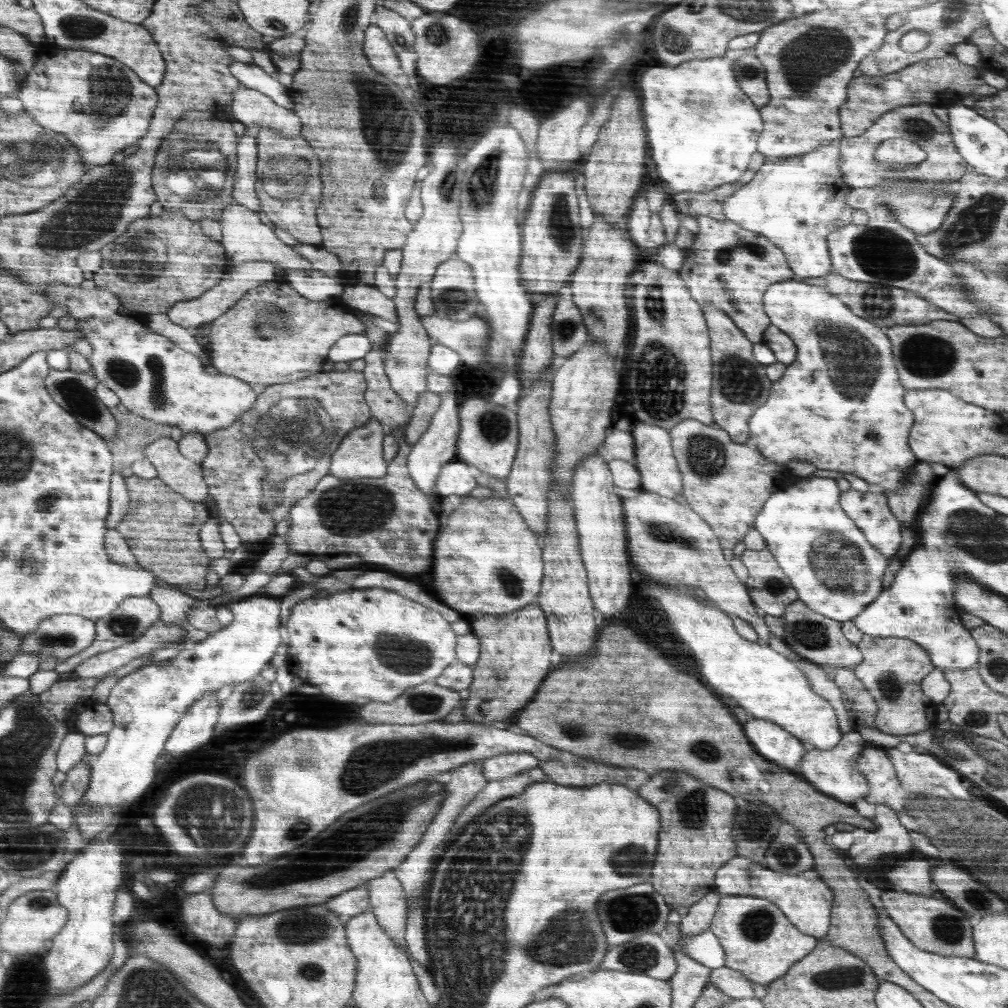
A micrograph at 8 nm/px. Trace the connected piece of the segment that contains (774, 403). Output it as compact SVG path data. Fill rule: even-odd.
M801 278L771 284L763 296L763 309L769 316L771 324L792 338L798 350L798 355L796 355L796 360L792 364L784 366L782 376L777 381L772 382L766 404L762 404L761 408L754 410L753 415L749 418L749 439L745 443L755 446L758 452L761 452L761 455L766 457L766 460L776 464L787 466L788 462L792 462L792 460L810 462L810 464L816 466L816 469L853 474L868 482L872 489L878 489L881 492L897 491L905 487L905 484L909 483L910 478L912 478L914 462L918 461L907 441L910 429L914 424L914 417L903 402L906 389L898 378L898 372L894 366L892 346L890 346L888 336L880 328L876 328L874 324L870 324L870 322L862 320L860 316L852 314L850 308L846 308L846 304L842 304L842 301L836 298L836 295L831 295L824 287L808 284L806 280Z

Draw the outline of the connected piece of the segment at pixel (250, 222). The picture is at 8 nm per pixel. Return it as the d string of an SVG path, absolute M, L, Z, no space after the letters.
M237 202L225 208L218 222L222 233L221 244L225 247L226 259L228 259L227 271L230 271L234 265L250 261L275 262L286 269L313 269L309 260L296 253L293 246L280 241L274 231L260 221L258 213L252 212Z

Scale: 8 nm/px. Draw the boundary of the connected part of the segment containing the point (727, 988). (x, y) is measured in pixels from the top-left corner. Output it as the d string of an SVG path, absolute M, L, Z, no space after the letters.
M726 965L711 969L708 983L712 983L714 988L733 999L754 997L751 982L740 971L735 971Z

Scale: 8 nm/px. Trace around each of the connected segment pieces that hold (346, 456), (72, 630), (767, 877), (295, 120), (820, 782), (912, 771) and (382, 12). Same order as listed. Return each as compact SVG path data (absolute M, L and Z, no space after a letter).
M371 418L362 427L350 430L333 455L330 475L340 479L382 478L386 475L386 459L382 458L382 426L378 420Z
M58 615L40 622L33 634L20 637L20 654L33 654L42 661L57 658L62 662L92 646L96 622L78 615Z
M737 855L716 871L713 889L722 896L748 895L768 899L800 932L818 939L822 938L830 928L834 895L830 892L830 888L822 882L817 872L812 868L796 876L788 876L775 870L768 870L764 868L764 864L762 866L760 864L762 863L752 862L752 859Z
M241 86L233 92L231 106L232 118L242 125L273 128L286 137L301 135L300 115L295 109L280 106L259 90Z
M859 731L844 733L838 744L830 750L807 750L801 760L798 773L821 793L853 806L856 802L864 800L869 793L866 777L858 769L855 769L855 762L865 748L865 743L866 741Z
M887 747L885 751L894 765L898 780L907 792L928 794L936 786L944 786L952 796L970 800L962 776L946 764L940 764L935 756L918 754L916 750L904 753L897 747Z
M379 5L377 13L373 16L373 24L385 32L399 55L404 50L412 48L415 33L412 29L412 22L402 17L400 13Z

